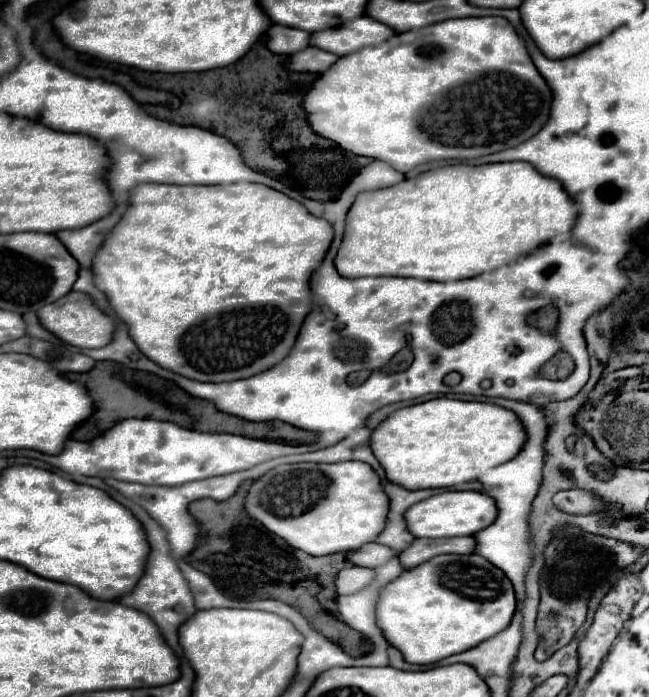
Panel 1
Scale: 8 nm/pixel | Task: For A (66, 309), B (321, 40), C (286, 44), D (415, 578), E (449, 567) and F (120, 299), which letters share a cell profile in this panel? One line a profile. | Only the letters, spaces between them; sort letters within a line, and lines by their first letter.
A
B
C
D E
F

